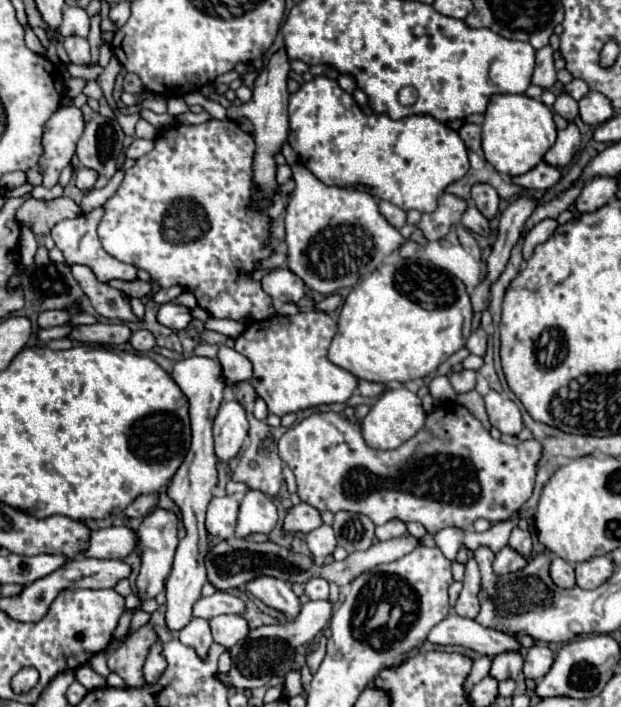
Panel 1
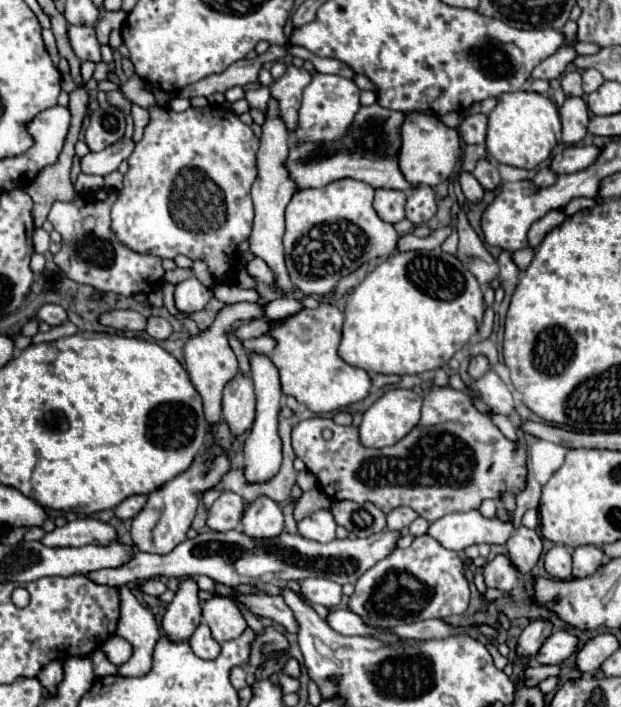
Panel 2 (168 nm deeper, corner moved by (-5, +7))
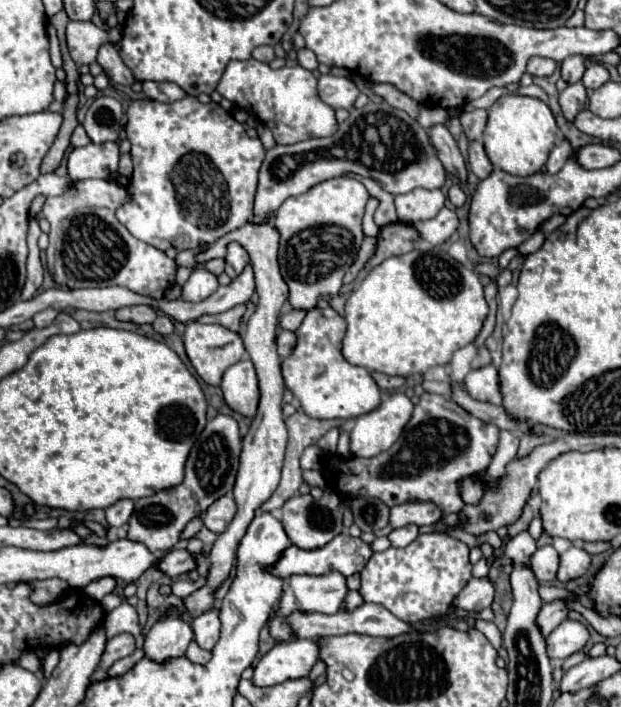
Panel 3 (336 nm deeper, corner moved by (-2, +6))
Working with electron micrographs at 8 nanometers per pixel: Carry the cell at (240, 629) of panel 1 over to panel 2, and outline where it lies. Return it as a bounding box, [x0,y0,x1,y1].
[203,596,247,642]

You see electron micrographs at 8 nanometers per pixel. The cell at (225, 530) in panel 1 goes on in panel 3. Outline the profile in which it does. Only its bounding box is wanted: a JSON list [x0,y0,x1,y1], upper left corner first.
[204,495,236,533]

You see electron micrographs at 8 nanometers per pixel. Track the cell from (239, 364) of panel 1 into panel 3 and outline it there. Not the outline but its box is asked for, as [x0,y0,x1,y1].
[278,331,296,359]

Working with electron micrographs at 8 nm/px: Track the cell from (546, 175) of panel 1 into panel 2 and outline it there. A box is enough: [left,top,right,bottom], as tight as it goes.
[549,146,599,176]

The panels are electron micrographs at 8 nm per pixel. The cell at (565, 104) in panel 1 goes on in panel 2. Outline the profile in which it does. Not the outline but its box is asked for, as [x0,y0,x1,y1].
[561,72,583,96]

